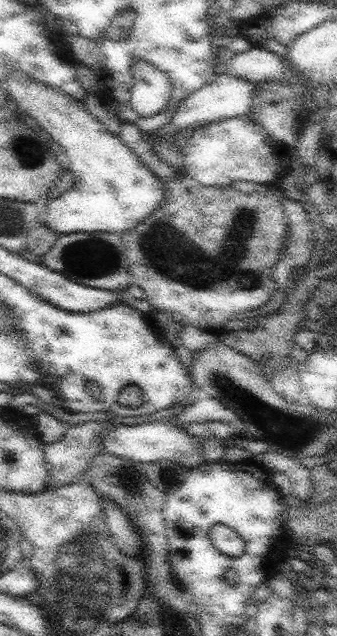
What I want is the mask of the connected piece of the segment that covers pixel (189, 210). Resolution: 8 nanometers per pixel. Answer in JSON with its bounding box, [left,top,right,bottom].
[121,172,290,336]

